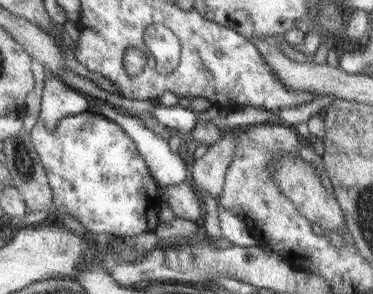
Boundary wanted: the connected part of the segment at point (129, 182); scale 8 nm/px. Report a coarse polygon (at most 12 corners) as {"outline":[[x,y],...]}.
{"outline":[[88,110],[29,133],[55,208],[91,235],[154,232],[162,186]]}

